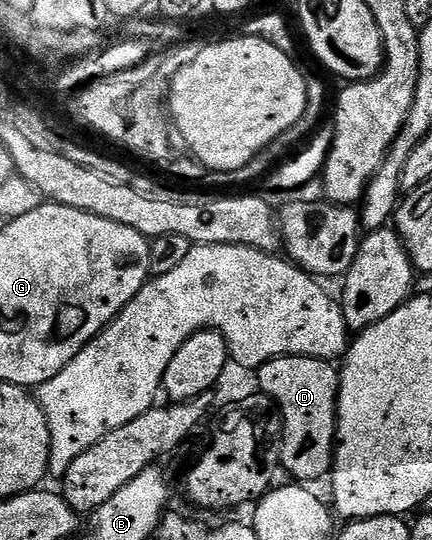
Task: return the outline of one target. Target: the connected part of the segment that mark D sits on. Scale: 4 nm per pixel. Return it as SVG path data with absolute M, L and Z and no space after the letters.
M278 357L259 368L259 387L275 402L283 416L282 468L292 473L299 483L315 483L318 477L326 478L333 468L335 446L337 444L337 414L339 412L340 370L335 369L330 360L318 357Z

